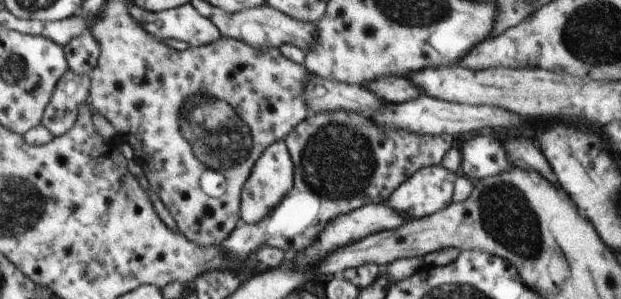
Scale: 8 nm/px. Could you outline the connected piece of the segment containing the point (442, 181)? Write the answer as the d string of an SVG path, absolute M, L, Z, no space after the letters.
M441 165L422 168L401 183L384 204L408 221L432 215L453 202L453 185L457 176L458 174L452 173Z

